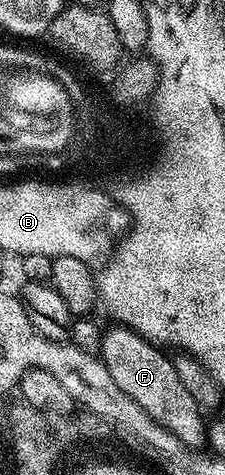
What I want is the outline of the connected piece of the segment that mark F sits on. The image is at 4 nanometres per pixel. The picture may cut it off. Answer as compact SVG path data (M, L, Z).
M117 324L102 335L99 356L111 372L112 379L131 400L151 416L163 428L176 436L182 447L205 446L207 442L207 422L201 419L203 410L194 397L183 386L173 366L174 359L162 349L125 326Z

